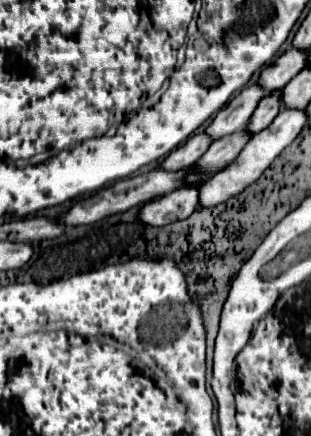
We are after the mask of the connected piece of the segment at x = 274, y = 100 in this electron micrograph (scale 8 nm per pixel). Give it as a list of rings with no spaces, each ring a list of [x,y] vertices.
[[[268,92],[268,94],[260,100],[256,112],[252,114],[250,124],[248,124],[248,130],[250,130],[252,134],[256,134],[256,132],[260,132],[262,128],[266,128],[266,126],[276,118],[276,114],[280,112],[280,106],[282,106],[282,104],[280,104],[280,92]]]

